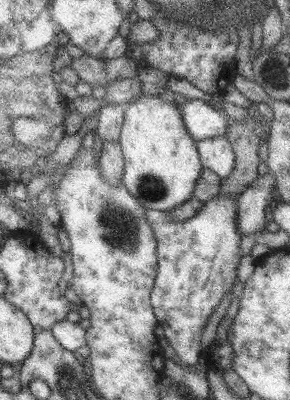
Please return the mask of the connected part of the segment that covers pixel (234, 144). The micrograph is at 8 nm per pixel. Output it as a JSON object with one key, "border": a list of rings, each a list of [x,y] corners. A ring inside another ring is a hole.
{"border":[[[248,110],[246,118],[240,121],[227,116],[225,137],[234,152],[232,174],[221,180],[219,197],[238,197],[238,195],[257,178],[257,155],[259,140],[265,141],[265,132],[257,119],[257,111]]]}

